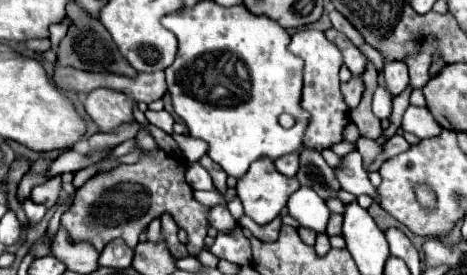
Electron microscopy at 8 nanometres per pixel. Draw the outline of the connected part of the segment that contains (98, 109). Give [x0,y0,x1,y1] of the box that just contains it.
[84,89,134,133]

